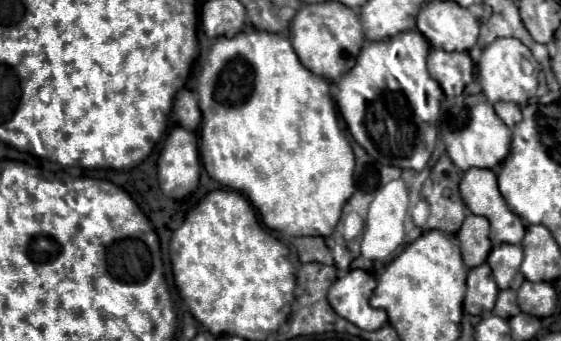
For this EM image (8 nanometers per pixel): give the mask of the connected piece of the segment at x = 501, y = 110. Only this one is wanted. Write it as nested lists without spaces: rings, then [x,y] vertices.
[[[496,103],[494,109],[496,109],[496,115],[498,115],[508,127],[514,127],[514,125],[522,119],[520,107],[518,107],[516,103]]]

